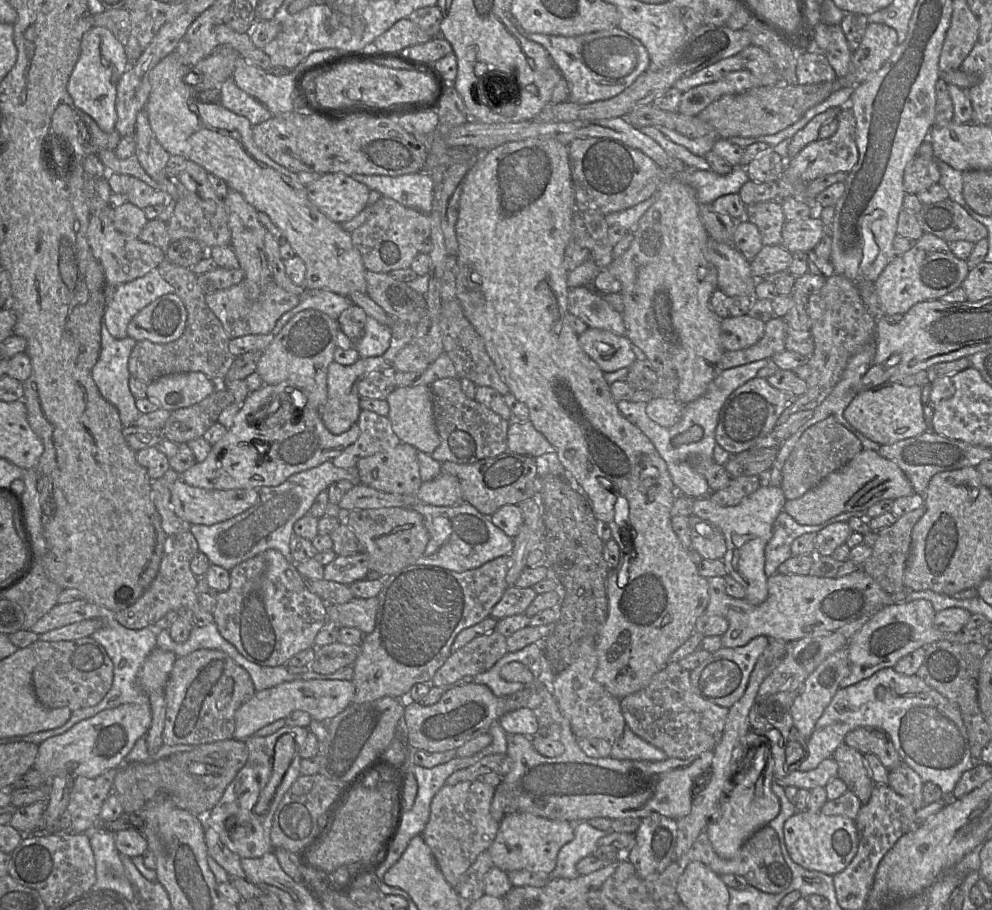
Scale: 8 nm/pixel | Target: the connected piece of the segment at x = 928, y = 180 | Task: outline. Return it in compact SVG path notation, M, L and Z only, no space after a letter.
M916 157L904 171L903 187L908 194L918 194L939 183L940 171L935 158Z

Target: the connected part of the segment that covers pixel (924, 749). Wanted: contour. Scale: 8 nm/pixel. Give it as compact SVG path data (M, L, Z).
M884 668L869 678L837 690L818 719L812 735L806 740L808 755L800 764L799 771L813 770L824 759L831 758L834 751L844 743L846 734L859 727L874 728L886 733L902 762L912 768L923 783L931 782L938 785L944 795L953 795L963 773L976 765L971 756L970 741L958 707L917 675L907 676L893 668Z

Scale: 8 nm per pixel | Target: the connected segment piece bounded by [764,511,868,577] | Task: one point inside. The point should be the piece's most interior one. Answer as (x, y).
(786, 529)

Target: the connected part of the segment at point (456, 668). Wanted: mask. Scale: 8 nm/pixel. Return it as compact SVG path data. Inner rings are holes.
M497 631L477 636L449 655L432 678L432 685L444 686L489 671L507 652L506 637Z

